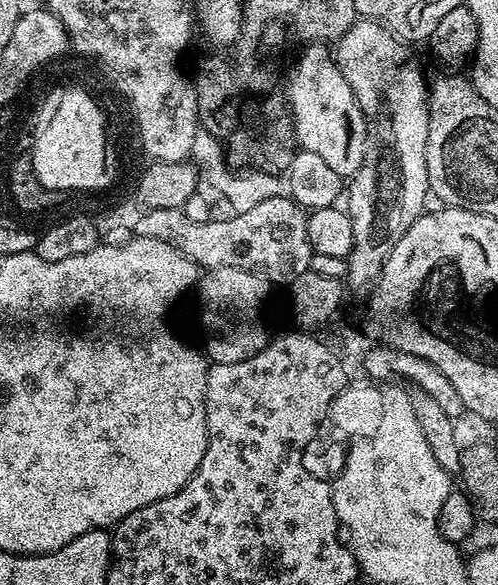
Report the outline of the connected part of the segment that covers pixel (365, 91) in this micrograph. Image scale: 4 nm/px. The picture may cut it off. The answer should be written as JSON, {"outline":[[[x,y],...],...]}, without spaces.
{"outline":[[[367,18],[357,19],[356,23],[351,24],[344,31],[343,36],[340,37],[334,48],[334,59],[344,76],[344,81],[348,83],[356,99],[357,106],[362,110],[362,118],[366,122],[366,138],[362,142],[364,161],[361,162],[360,169],[358,167],[355,169],[354,175],[350,180],[350,191],[346,196],[346,201],[348,200],[348,204],[346,203],[346,211],[352,218],[352,226],[354,228],[354,242],[352,243],[350,254],[346,258],[346,265],[348,264],[348,278],[346,277],[346,280],[349,285],[352,283],[356,288],[366,287],[365,289],[367,289],[369,286],[375,285],[376,281],[380,278],[380,271],[384,268],[386,258],[394,250],[398,238],[402,238],[402,234],[406,234],[406,230],[410,230],[410,226],[414,226],[416,219],[424,215],[426,211],[426,205],[424,203],[430,200],[428,175],[426,174],[426,138],[428,137],[428,94],[426,80],[424,84],[424,76],[420,73],[420,64],[416,61],[415,54],[408,48],[411,47],[405,41],[401,40],[400,37],[388,31],[379,20],[369,20]]]}

